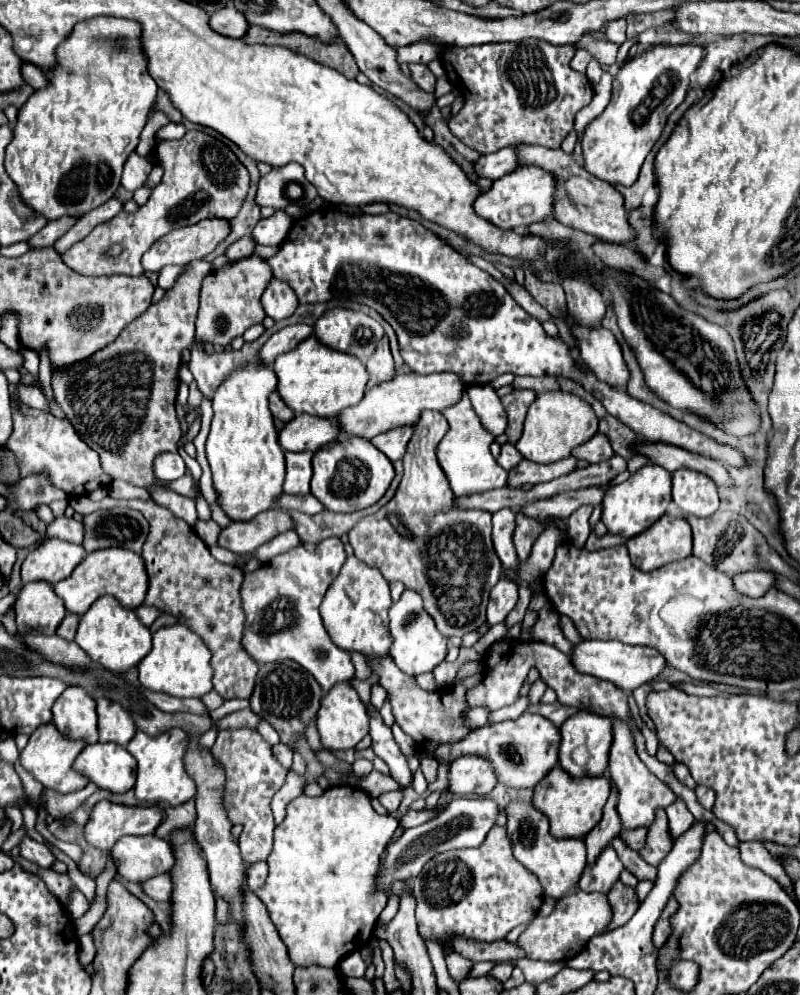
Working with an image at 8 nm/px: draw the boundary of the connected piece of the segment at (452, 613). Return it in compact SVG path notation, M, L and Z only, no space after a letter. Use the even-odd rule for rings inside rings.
M422 412L418 424L414 426L414 436L408 444L404 462L404 476L394 498L382 506L376 514L362 518L350 532L350 544L354 554L368 566L378 568L380 574L388 582L402 582L406 588L418 592L424 600L426 612L436 622L436 628L446 636L464 636L472 630L478 630L486 622L486 606L488 594L498 576L502 574L500 560L494 552L490 530L492 530L492 514L482 510L464 510L454 508L454 492L450 492L450 482L442 472L436 448L448 430L448 422L440 412ZM448 560L458 560L460 566L456 570L448 570Z

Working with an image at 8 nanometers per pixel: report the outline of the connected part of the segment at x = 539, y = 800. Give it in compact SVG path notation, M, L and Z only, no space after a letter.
M554 766L550 774L534 788L532 804L540 808L540 812L550 822L550 834L554 838L584 838L602 818L602 808L610 794L610 782L604 776L594 778L572 778L560 766Z

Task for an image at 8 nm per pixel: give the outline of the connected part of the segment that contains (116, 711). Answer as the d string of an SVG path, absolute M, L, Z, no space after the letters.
M100 698L96 702L98 742L116 742L120 746L126 746L136 734L130 714L120 704L114 704L107 698Z

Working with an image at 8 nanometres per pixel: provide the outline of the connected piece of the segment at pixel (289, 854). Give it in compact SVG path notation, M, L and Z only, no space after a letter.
M330 786L322 796L298 796L286 808L286 818L274 830L274 848L268 856L270 874L264 888L256 890L258 898L266 904L268 914L284 940L290 960L296 966L336 966L346 954L362 950L374 936L374 928L380 912L384 910L388 896L374 884L378 878L380 854L396 830L398 820L392 816L380 816L372 810L366 792L356 786Z

